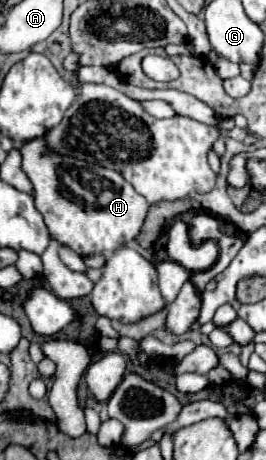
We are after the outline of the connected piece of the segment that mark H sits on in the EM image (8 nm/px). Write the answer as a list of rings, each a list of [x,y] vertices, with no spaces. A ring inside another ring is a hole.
[[[45,137],[25,141],[19,151],[23,157],[21,167],[33,183],[35,207],[45,217],[45,225],[57,243],[81,257],[91,257],[115,251],[137,237],[149,205],[117,171],[73,159],[71,155],[59,155],[49,149]]]

